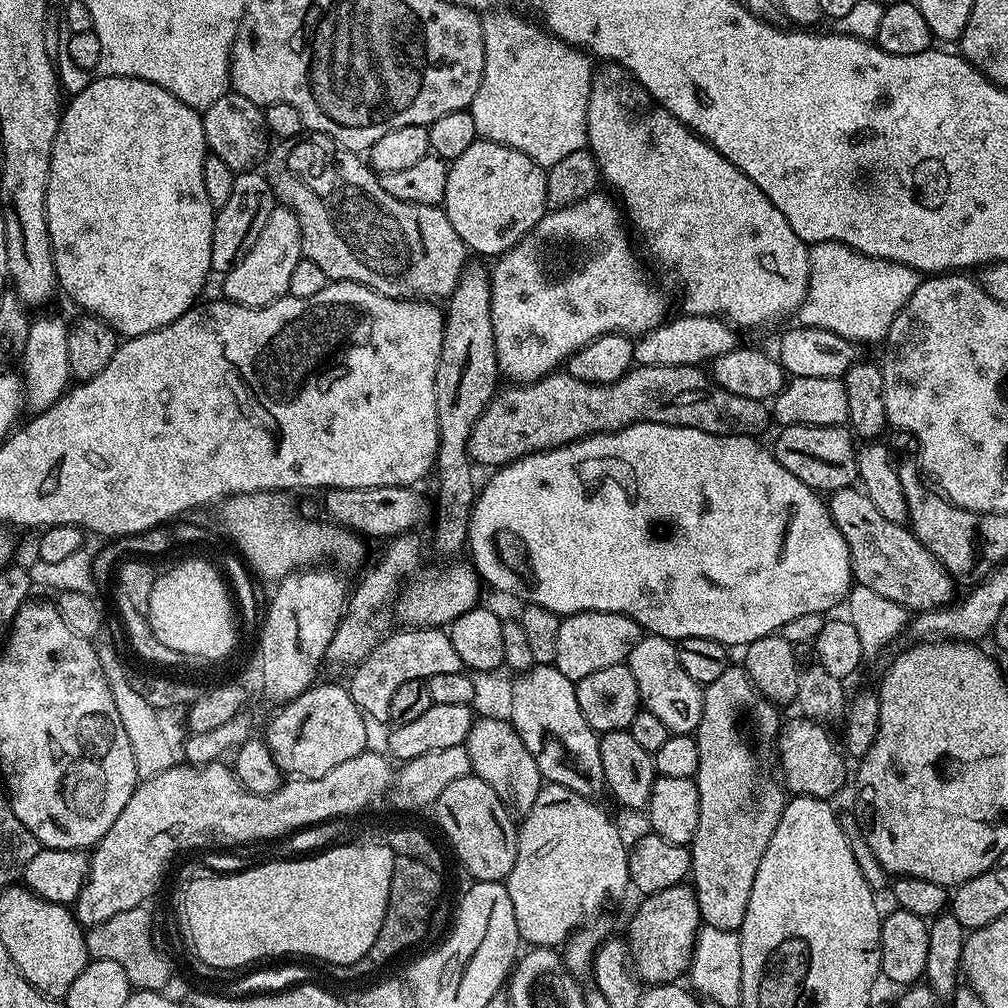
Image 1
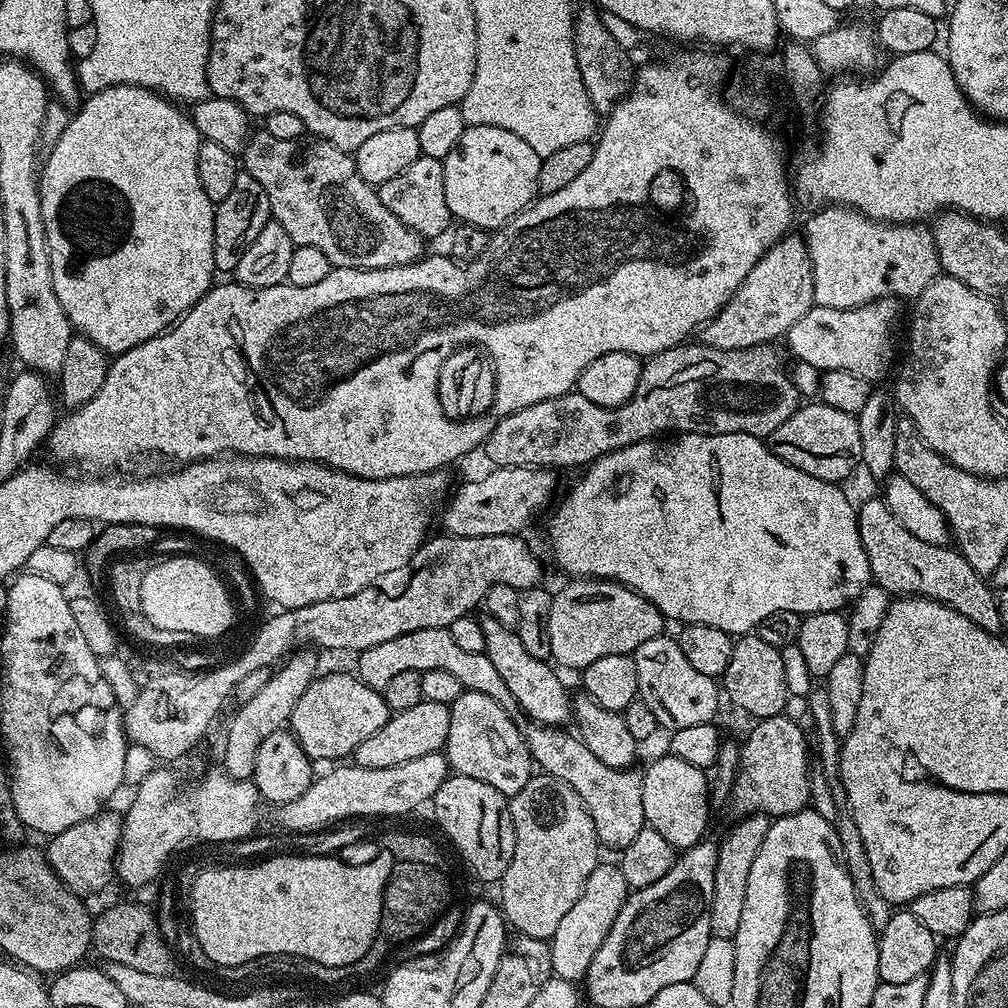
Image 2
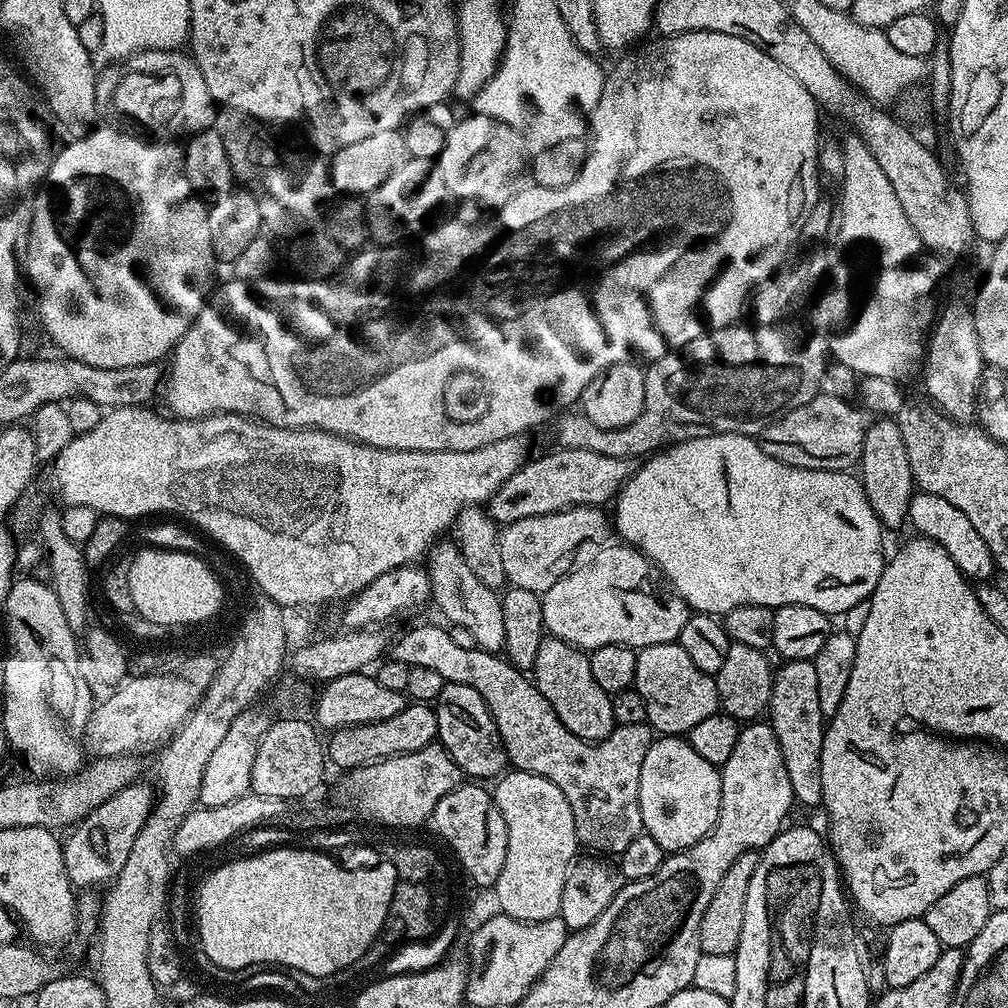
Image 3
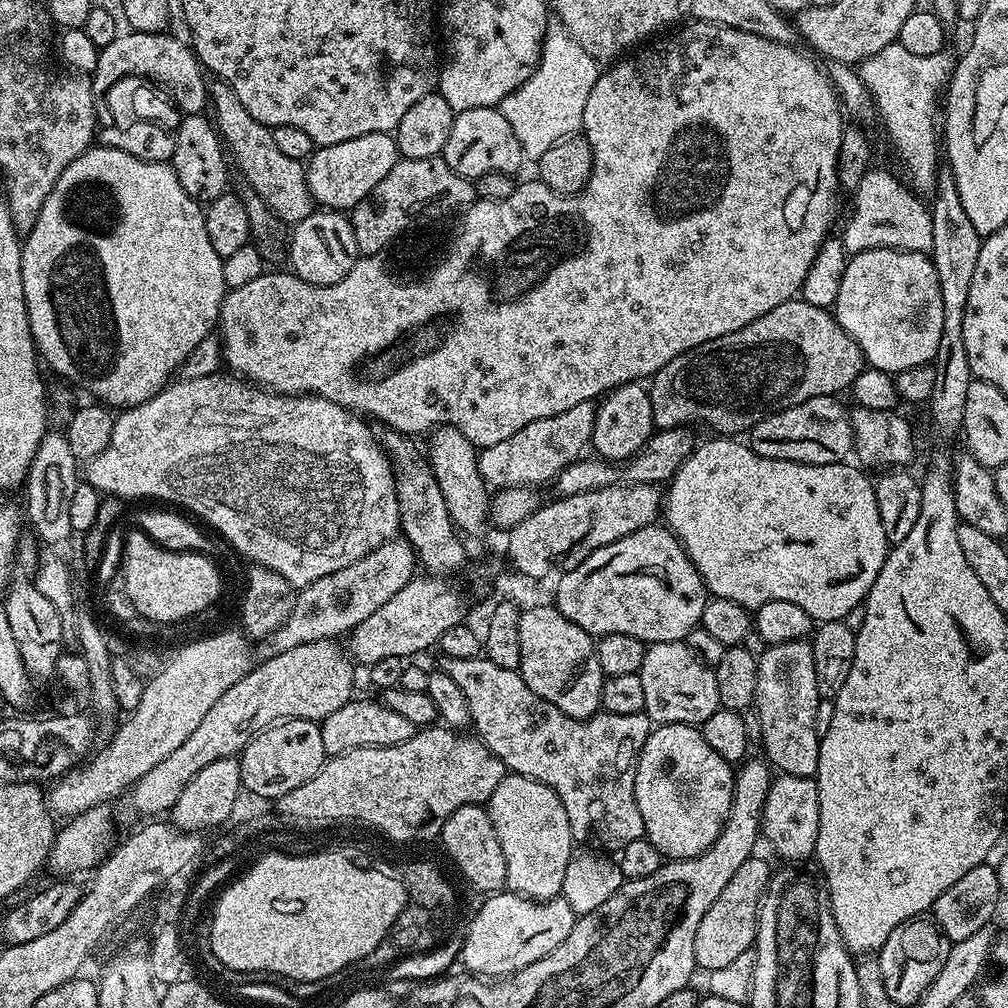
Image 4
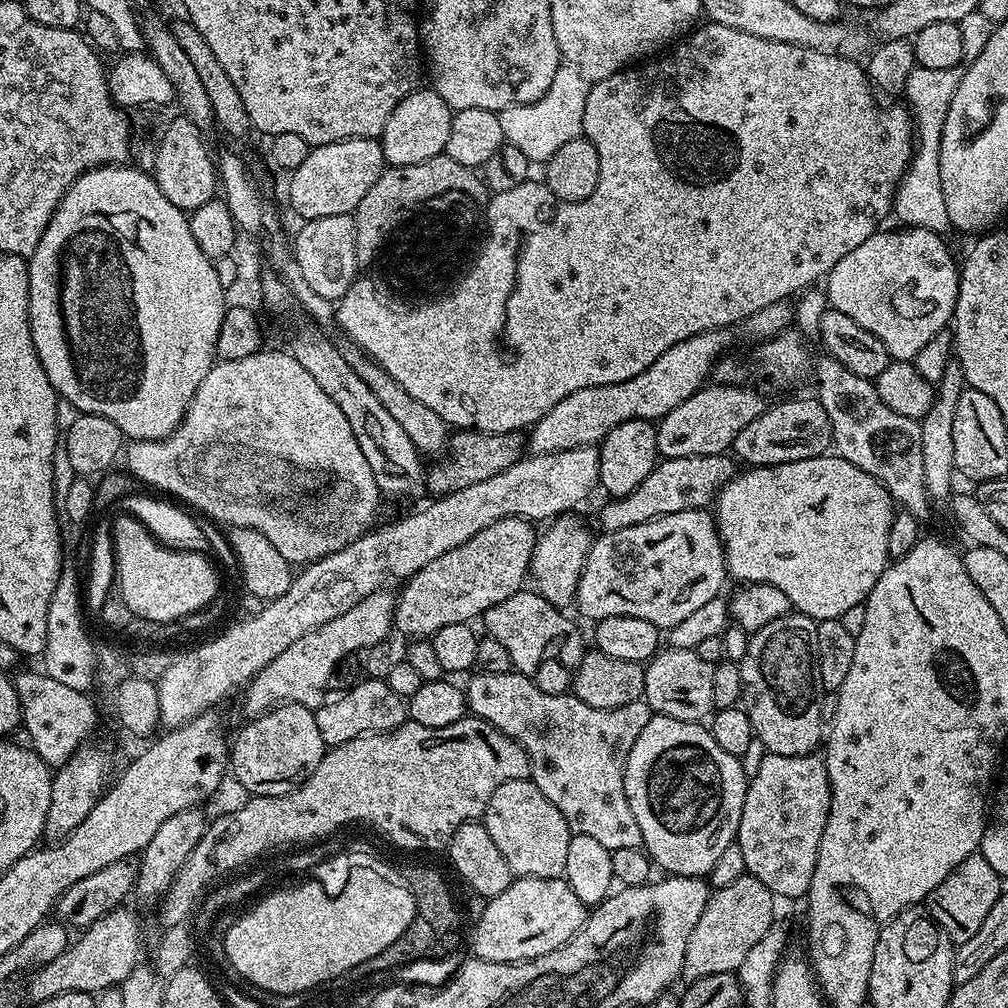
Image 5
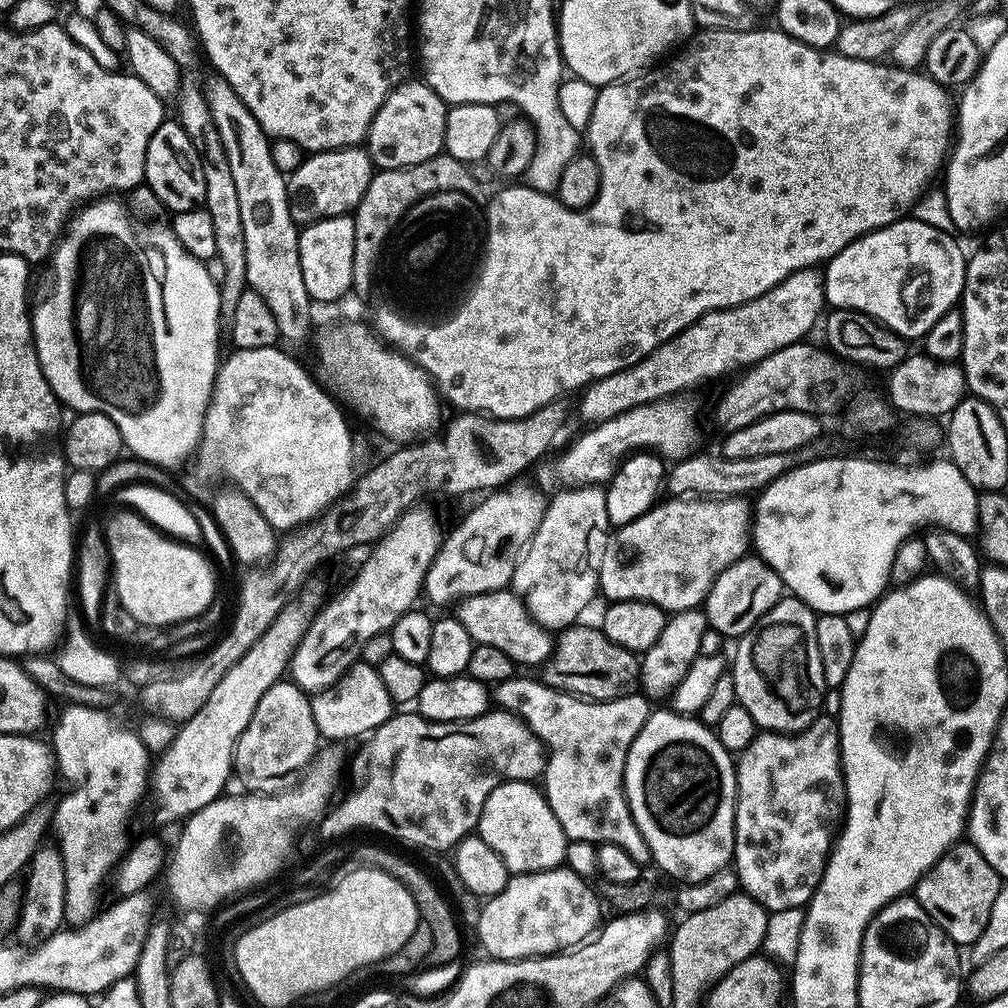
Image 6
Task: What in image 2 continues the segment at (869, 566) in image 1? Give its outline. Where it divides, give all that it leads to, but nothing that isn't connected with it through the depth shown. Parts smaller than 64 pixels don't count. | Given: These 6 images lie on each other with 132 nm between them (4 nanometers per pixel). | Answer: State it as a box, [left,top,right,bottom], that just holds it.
[856,498,1005,634]

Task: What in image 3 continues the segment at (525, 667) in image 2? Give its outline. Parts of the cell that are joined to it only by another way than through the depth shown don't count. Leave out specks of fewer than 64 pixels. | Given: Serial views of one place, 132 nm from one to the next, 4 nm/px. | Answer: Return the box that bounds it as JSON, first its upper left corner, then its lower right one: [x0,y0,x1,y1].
[426,542,506,653]

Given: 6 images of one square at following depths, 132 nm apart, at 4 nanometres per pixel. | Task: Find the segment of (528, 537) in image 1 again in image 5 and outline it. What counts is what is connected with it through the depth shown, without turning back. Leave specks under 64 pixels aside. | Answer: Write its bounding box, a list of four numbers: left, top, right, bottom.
[714,454,894,622]

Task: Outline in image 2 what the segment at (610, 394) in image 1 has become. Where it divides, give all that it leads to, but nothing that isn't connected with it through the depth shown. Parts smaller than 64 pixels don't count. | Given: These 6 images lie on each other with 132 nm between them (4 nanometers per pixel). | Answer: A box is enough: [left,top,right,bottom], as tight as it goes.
[482,342,802,470]

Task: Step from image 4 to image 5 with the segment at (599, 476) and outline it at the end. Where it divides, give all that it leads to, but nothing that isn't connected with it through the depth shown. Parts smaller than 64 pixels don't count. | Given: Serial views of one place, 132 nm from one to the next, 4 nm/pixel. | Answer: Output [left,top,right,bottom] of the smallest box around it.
[656,382,766,460]

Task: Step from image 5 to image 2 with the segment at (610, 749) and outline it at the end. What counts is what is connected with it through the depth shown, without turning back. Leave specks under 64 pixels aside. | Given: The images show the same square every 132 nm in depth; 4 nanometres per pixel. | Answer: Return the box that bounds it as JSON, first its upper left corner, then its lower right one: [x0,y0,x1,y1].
[355,628,646,850]

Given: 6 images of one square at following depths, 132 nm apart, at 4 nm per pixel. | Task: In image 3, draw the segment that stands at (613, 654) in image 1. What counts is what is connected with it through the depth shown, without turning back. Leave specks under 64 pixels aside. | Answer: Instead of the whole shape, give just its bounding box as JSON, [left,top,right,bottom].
[542,542,689,650]

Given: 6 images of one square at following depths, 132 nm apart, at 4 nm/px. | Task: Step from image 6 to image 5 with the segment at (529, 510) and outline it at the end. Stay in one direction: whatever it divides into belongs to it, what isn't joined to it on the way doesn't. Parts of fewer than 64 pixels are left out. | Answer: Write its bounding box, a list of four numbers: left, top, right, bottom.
[394,516,538,638]

